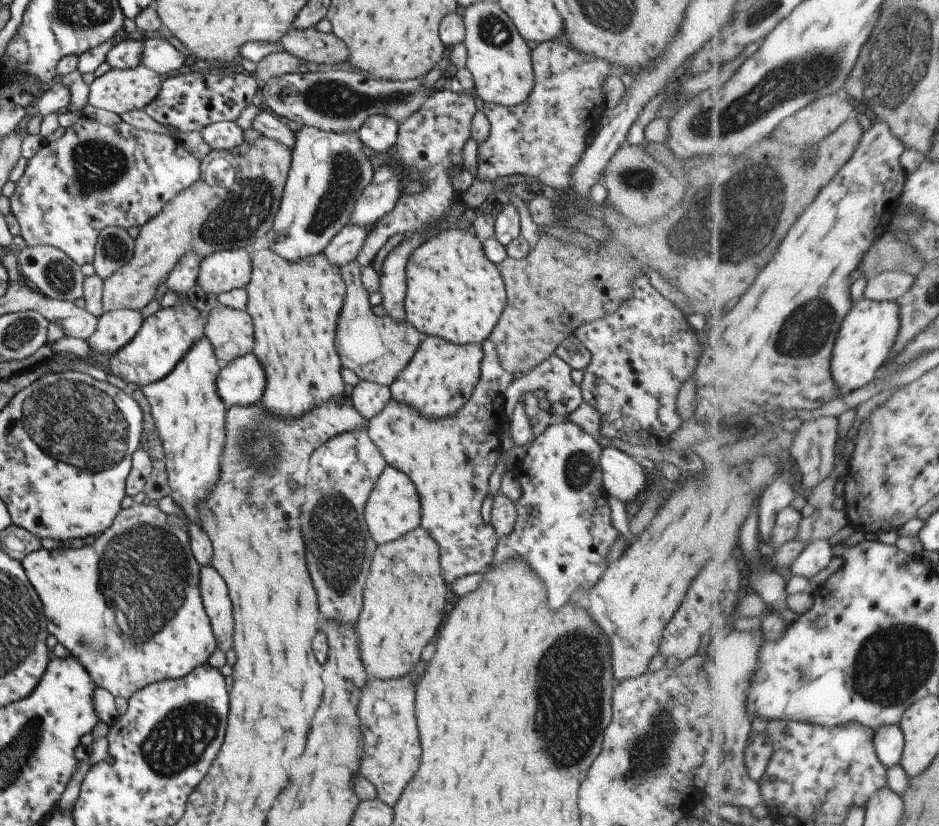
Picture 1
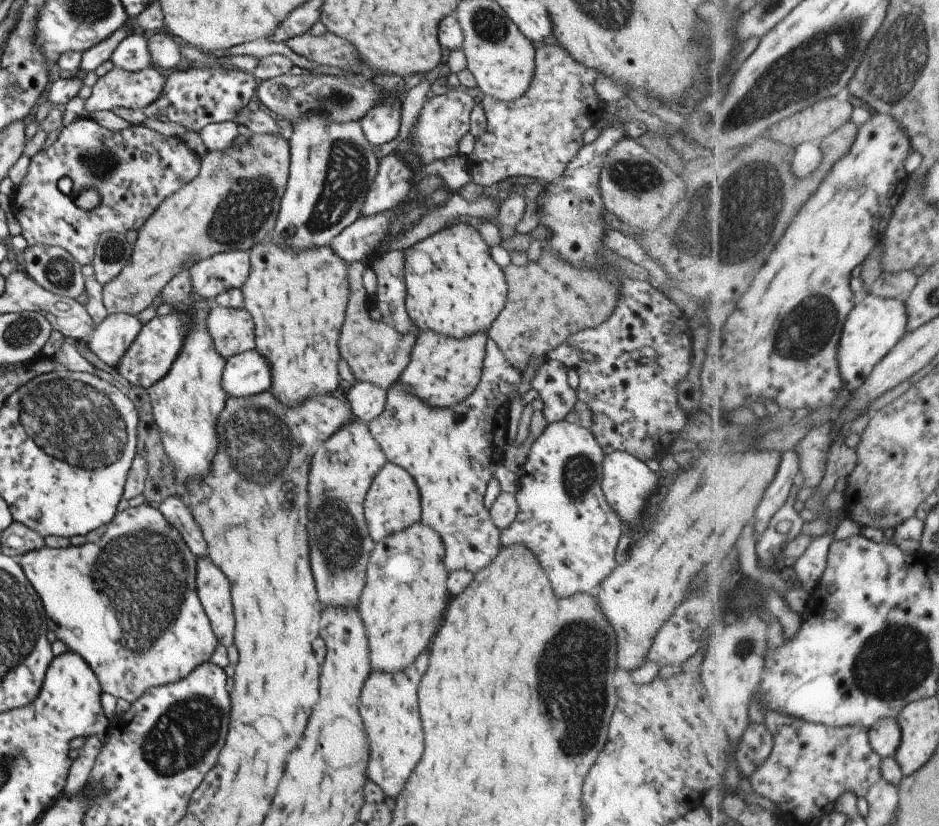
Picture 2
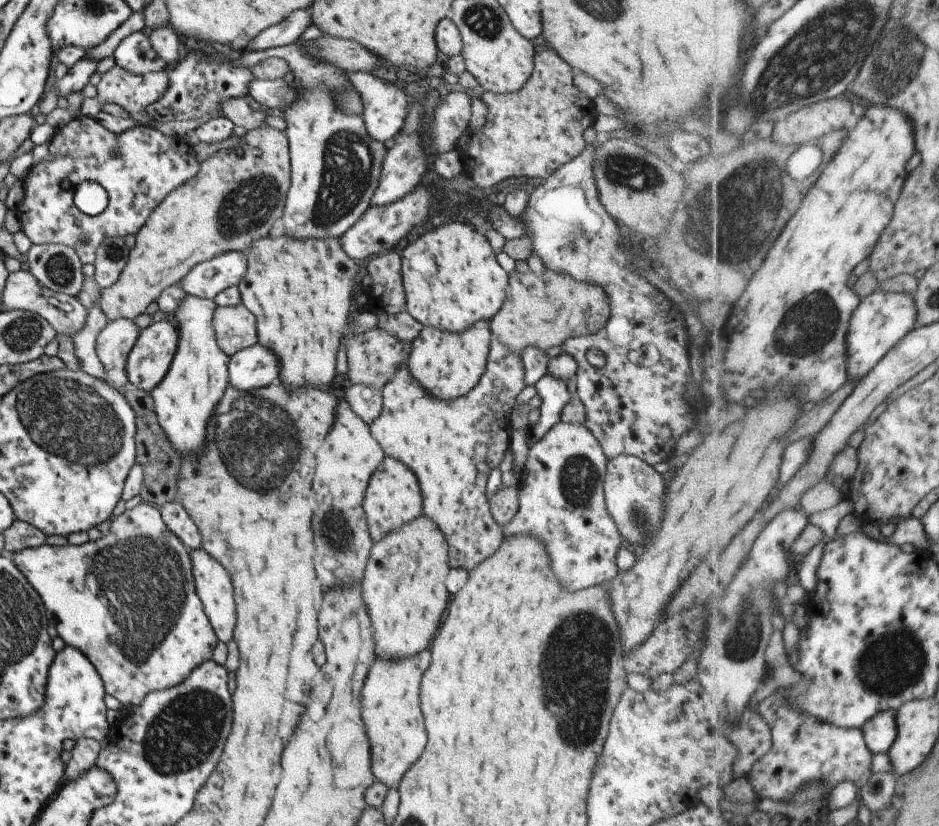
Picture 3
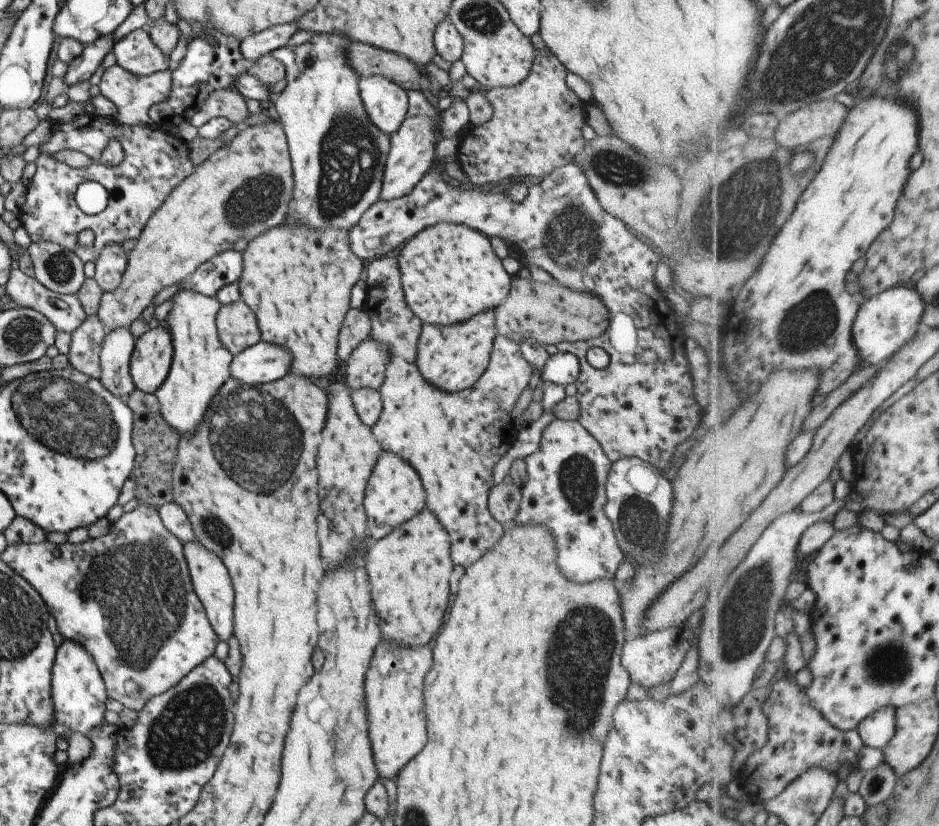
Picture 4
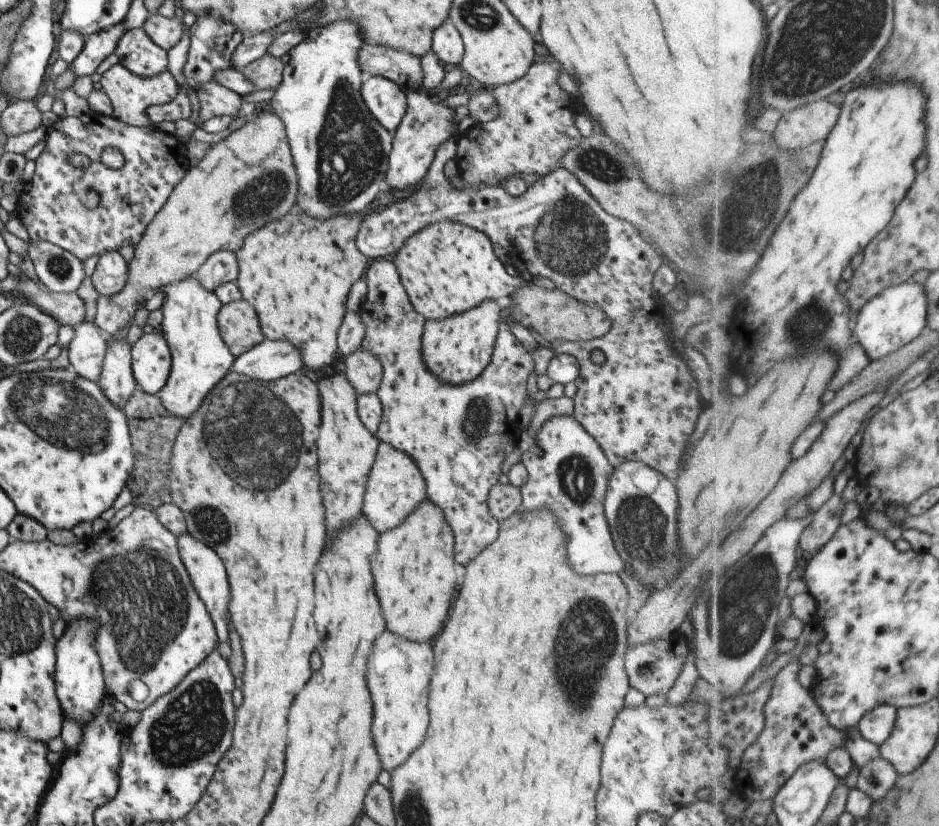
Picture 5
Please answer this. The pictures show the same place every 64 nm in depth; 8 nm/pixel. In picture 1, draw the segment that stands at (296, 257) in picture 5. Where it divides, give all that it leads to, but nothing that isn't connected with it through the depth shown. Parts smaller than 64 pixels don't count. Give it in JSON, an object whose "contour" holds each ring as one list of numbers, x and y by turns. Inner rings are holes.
{"contour":[[263,247,251,254,252,272,250,282,245,286,248,297,246,310,252,317,255,337,253,354,266,372,266,390,262,395,262,406,266,412,278,418,300,418,320,406,338,398,344,392,342,379,343,364,335,346,336,326,340,310,346,298,346,284,340,274,340,266,328,262,324,252,310,258,288,262,270,247]]}

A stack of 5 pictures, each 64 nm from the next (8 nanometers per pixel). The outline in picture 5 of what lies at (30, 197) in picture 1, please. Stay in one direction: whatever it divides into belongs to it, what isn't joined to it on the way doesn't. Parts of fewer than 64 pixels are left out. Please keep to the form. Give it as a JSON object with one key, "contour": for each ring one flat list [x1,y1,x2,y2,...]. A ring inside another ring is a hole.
{"contour":[[90,112,89,114,84,114,82,116,74,116,74,117,64,117,58,118,58,120,49,128,48,133,45,138,46,144,44,144,44,151,36,158,35,160,35,172,32,180,30,182,24,184,23,190,21,193,20,204,16,206,16,215,22,221,22,224,26,226,26,230,29,234,29,238,32,240,32,243,37,243,38,241,48,241,56,246,60,246,64,250,71,252,79,258,82,262,84,262,90,256,98,256,107,250,111,251,119,251,124,245,132,244,132,246,136,246,146,227,152,222,152,219,158,211,164,206,164,203,168,200,170,194,172,194,172,190,176,188,176,184,184,178,184,174,186,174,188,169,187,159,186,159,186,149,185,144,182,142,178,142,174,135,169,135,167,133,163,133,159,129,155,128,155,126,134,126,130,124,124,124,124,122,118,120,118,118,112,117,110,114,107,116,96,114],[106,147,116,148,121,152,124,156,124,165,119,169,110,169,106,167,106,165,102,164,101,156,102,152],[81,152,85,152,88,159,91,161,88,167,76,167,72,164,72,156,76,156,76,154,80,154],[88,188,92,188,92,190,96,190,98,194,100,194,100,206,96,208,96,210,90,210,90,208,86,208,84,206,84,194,86,194,86,190]]}

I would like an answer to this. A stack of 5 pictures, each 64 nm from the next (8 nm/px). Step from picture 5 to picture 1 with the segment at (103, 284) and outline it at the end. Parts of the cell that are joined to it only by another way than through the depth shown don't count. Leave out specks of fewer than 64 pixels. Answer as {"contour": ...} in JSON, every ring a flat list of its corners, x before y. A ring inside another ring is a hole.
{"contour":[[107,226,101,230,95,244,93,266,95,274,102,280,110,278,116,270,128,264,133,258,135,238,130,236,128,229]]}

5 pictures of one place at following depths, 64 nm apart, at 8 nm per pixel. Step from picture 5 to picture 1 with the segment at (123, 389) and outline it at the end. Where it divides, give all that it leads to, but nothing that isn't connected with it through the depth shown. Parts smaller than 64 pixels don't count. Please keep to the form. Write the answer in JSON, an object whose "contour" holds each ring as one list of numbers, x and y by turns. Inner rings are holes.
{"contour":[[137,310,105,312,98,319,96,330,87,342,96,354,110,356,124,348,138,334,144,319]]}

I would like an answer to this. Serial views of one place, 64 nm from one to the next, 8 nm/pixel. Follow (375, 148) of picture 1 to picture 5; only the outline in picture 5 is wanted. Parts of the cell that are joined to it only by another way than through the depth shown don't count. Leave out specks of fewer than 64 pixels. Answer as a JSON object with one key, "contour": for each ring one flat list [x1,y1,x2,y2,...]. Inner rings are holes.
{"contour":[[380,75,365,76,361,88,370,114,392,134,407,111,405,92,393,80]]}

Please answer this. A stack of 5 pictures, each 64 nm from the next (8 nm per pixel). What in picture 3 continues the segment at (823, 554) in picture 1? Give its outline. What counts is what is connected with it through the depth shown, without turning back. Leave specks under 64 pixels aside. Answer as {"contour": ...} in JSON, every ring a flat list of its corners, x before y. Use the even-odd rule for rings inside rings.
{"contour":[[849,499,842,500,842,504,838,504,836,508,830,508,826,512,816,512,810,514,810,523,820,525,826,536,812,549,812,552,805,557,797,560,798,577,800,588,807,593,813,592,817,587,816,570,823,556,825,545,835,538,836,529,839,521,847,514,856,510,854,502]]}

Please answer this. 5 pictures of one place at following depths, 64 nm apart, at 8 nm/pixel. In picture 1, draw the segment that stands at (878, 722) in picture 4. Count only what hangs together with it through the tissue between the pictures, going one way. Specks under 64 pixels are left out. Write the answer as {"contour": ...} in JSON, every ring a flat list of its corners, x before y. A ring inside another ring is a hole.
{"contour":[[901,725,878,728,875,741,880,760,887,768,901,764,907,745,907,738]]}

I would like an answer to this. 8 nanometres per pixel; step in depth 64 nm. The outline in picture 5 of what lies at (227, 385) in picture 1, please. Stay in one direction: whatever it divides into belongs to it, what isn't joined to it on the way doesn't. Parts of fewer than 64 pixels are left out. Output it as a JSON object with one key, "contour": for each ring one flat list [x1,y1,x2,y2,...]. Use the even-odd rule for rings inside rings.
{"contour":[[264,339,248,352,235,358,231,370,252,380,275,381,304,368,302,354,296,346,284,340]]}

